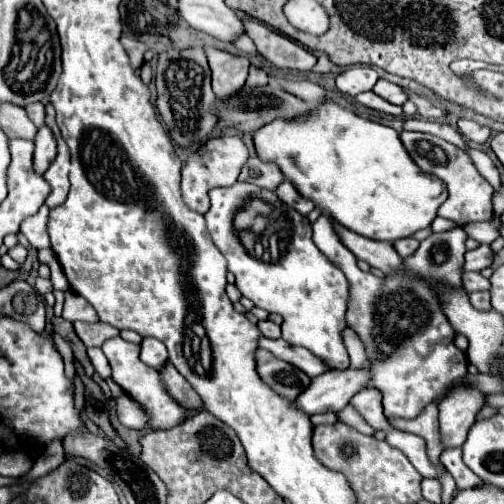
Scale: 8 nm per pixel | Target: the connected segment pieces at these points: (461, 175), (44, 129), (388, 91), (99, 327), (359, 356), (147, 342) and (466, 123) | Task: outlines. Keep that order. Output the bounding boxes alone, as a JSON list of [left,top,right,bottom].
[[401,132,493,226],[35,124,57,174],[373,78,409,106],[73,322,119,348],[342,328,367,369],[141,338,167,370],[457,119,492,144]]

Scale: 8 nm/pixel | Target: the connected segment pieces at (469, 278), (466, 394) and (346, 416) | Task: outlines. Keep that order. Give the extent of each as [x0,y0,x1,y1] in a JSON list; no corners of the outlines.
[[463,272,489,292],[439,384,487,446],[337,404,375,435]]

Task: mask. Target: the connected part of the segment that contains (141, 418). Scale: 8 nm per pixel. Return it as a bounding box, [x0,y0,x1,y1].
[115,394,149,430]

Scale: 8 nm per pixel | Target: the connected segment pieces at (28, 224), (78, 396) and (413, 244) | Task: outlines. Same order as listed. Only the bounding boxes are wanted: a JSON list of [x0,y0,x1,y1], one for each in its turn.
[[19,214,49,250],[74,373,85,409],[393,238,419,258]]

